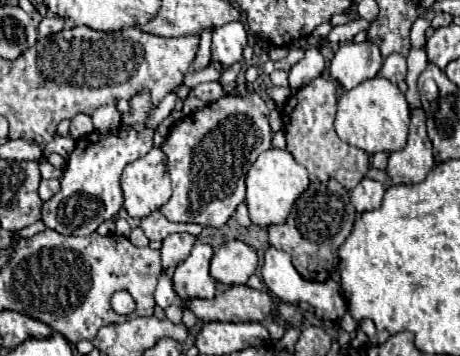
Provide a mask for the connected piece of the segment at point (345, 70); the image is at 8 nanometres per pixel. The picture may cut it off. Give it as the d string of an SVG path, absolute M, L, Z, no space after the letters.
M349 41L343 43L335 53L329 65L329 75L343 89L353 89L359 83L377 77L381 65L383 65L383 57L377 45L371 45L367 41L363 43Z

